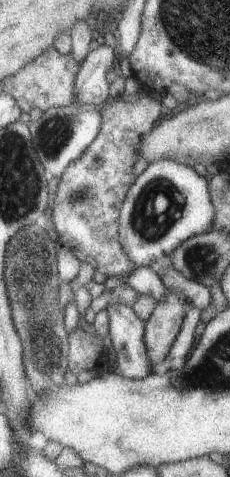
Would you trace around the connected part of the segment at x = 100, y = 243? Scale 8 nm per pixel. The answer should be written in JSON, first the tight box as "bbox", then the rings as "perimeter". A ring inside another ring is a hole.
{"bbox":[50,93,165,278],"perimeter":[[[119,93],[109,98],[98,109],[101,117],[99,132],[79,155],[78,159],[71,161],[59,177],[54,198],[51,205],[50,220],[58,236],[58,241],[73,251],[75,258],[87,262],[94,270],[104,274],[106,278],[129,274],[135,268],[119,244],[118,216],[127,189],[136,179],[132,173],[136,160],[140,159],[138,148],[142,137],[151,132],[159,116],[165,111],[161,102],[147,93],[134,93],[132,95]]]}

